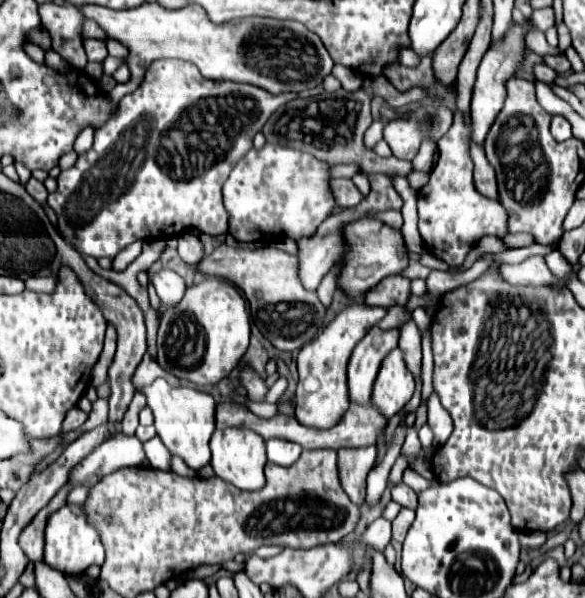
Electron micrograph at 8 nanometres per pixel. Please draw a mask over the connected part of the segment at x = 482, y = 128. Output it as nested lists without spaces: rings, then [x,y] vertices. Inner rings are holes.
[[[513,23],[513,27],[507,31],[505,39],[493,47],[489,47],[489,51],[483,55],[481,65],[477,69],[477,81],[475,81],[475,91],[473,91],[473,103],[471,103],[471,127],[475,127],[475,139],[477,143],[483,145],[483,139],[491,127],[491,123],[495,121],[495,115],[501,111],[503,107],[503,99],[505,99],[505,87],[503,81],[515,77],[517,71],[521,71],[521,51],[523,51],[523,35],[525,29],[517,27]]]

